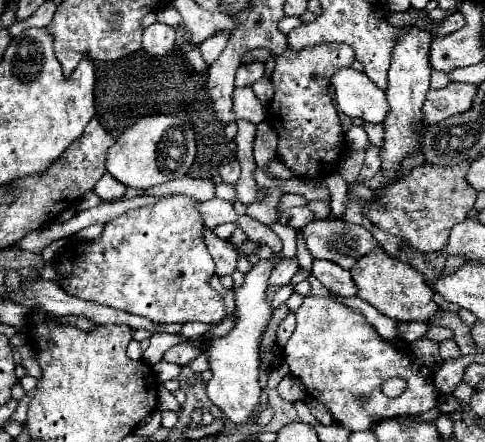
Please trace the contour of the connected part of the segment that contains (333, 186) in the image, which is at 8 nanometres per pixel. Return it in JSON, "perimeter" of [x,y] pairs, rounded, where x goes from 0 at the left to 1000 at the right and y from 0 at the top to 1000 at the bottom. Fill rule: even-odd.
{"perimeter":[[[695,389],[672,396],[672,400],[668,400],[668,414],[685,450],[685,482],[689,482],[693,495],[705,495],[715,450],[715,414]]]}

